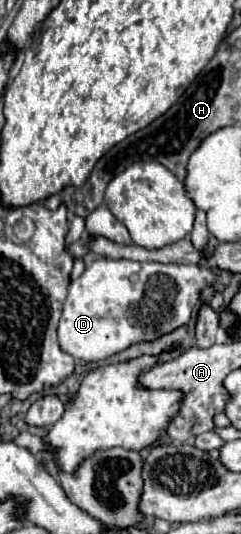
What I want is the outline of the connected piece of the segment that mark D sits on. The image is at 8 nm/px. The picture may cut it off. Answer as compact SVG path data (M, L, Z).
M107 258L95 260L69 286L59 322L61 350L83 362L103 362L133 344L153 342L159 336L185 326L193 308L199 306L201 294L215 286L215 282L215 272L199 266Z

